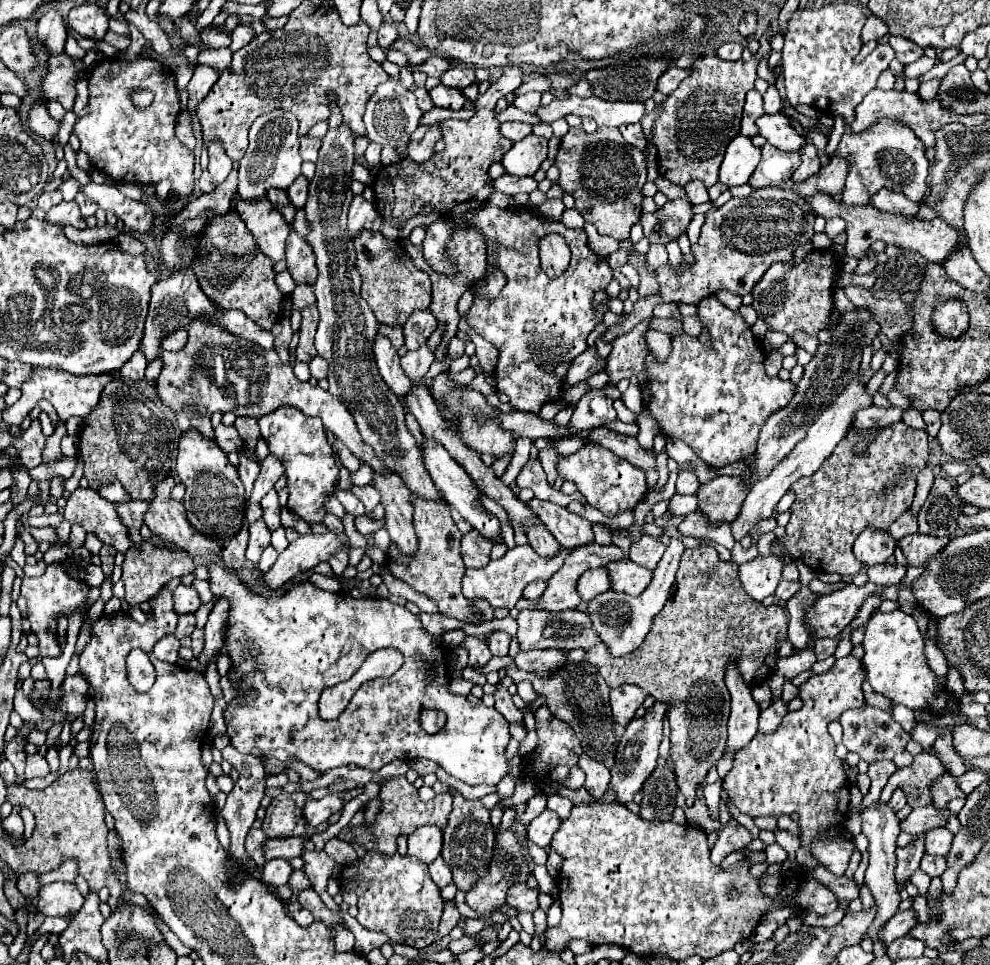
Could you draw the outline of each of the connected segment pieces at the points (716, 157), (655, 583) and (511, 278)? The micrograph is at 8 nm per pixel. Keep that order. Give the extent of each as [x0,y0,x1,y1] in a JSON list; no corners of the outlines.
[[652,31,772,187],[586,537,684,657],[466,205,612,413]]

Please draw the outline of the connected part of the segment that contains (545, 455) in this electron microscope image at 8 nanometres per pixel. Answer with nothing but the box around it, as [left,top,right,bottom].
[538,449,558,487]

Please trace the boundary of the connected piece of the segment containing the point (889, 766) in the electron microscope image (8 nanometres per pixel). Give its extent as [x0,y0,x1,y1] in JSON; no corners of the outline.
[848,761,898,813]

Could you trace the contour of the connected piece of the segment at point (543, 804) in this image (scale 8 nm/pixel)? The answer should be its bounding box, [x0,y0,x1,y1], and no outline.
[516,793,547,825]

